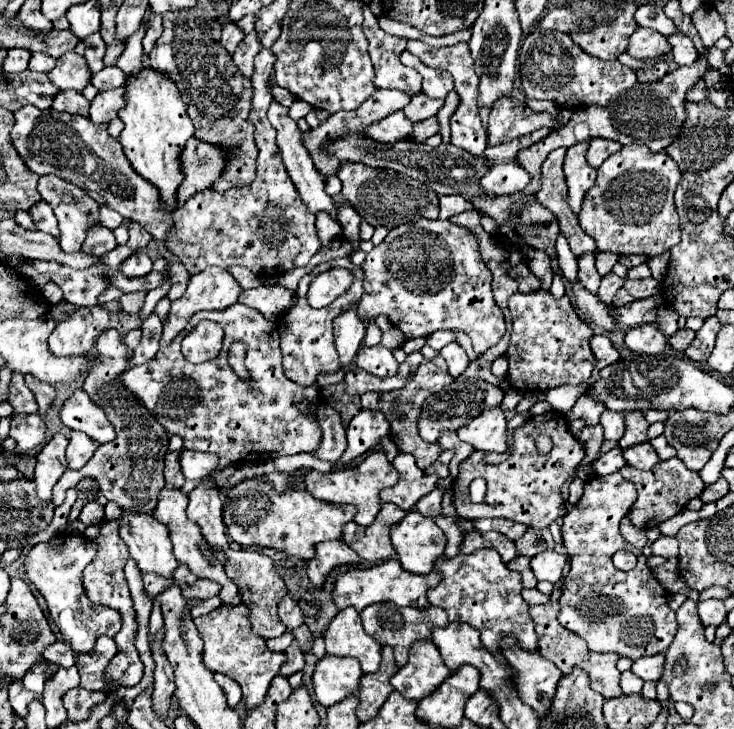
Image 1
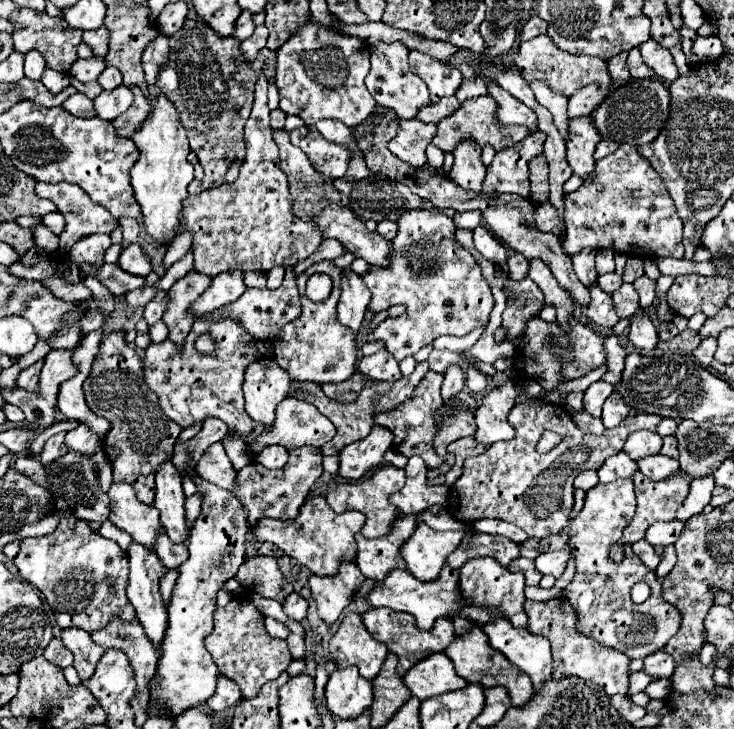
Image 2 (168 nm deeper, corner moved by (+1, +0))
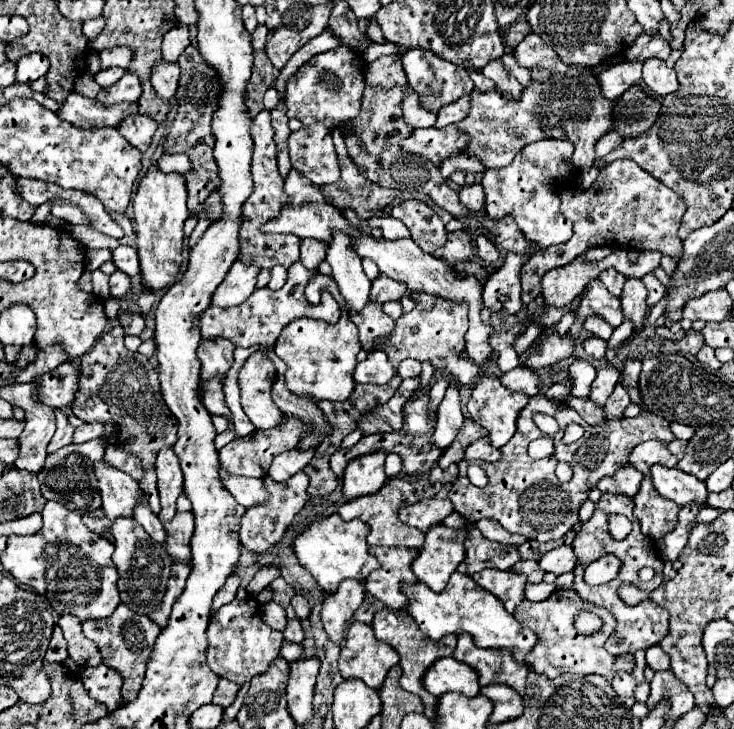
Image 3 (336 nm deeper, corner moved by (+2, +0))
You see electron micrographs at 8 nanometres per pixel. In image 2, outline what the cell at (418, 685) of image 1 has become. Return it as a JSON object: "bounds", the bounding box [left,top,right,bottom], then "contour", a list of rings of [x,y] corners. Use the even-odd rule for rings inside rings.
{"bounds":[404,652,466,700],"contour":[[[436,652],[412,666],[404,676],[404,684],[418,700],[426,700],[448,690],[460,690],[466,680],[454,672],[454,664],[444,652]]]}

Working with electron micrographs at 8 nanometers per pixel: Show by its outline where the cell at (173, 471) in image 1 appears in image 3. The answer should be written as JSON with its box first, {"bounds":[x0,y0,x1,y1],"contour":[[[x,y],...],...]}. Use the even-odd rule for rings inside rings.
{"bounds":[201,384,233,428],"contour":[[[209,384],[209,388],[205,388],[205,396],[201,398],[203,400],[203,406],[211,412],[211,410],[217,410],[219,416],[227,418],[229,420],[229,428],[233,428],[233,418],[231,418],[231,410],[227,408],[225,404],[225,396],[223,396],[223,384]]]}

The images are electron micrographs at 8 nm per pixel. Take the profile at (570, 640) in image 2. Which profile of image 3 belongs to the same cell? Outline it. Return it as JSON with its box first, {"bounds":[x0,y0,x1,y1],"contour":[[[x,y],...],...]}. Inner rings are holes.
{"bounds":[515,590,635,682],"contour":[[[555,590],[543,602],[523,600],[515,610],[515,618],[539,636],[537,648],[533,648],[533,652],[529,654],[529,666],[539,674],[545,674],[549,678],[557,678],[565,672],[575,672],[575,674],[583,674],[583,676],[585,674],[599,674],[599,676],[607,678],[609,682],[613,682],[613,678],[619,672],[629,672],[631,674],[633,668],[635,668],[635,658],[631,654],[611,656],[605,650],[605,640],[609,638],[609,634],[615,628],[613,616],[609,616],[609,612],[605,612],[605,608],[597,608],[597,606],[591,606],[591,604],[583,602],[577,596],[577,592],[573,592],[573,590]],[[579,612],[597,614],[603,620],[601,630],[595,632],[595,634],[579,634],[573,626],[573,618]]]}

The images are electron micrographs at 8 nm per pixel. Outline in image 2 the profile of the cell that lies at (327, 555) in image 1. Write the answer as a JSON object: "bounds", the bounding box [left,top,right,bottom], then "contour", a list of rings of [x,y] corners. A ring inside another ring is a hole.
{"bounds":[308,562,364,624],"contour":[[[344,562],[336,576],[322,578],[312,574],[308,582],[320,618],[326,624],[334,624],[340,618],[342,610],[354,600],[356,592],[364,582],[364,576],[354,562]]]}

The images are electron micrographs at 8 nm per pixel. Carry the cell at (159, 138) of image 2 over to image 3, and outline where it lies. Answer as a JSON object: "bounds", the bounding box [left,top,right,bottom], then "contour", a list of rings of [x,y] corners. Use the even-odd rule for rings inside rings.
{"bounds":[135,164,189,290],"contour":[[[151,164],[151,168],[143,174],[135,200],[135,234],[137,234],[137,254],[141,262],[143,286],[151,290],[159,290],[171,284],[181,268],[181,248],[183,248],[183,224],[189,218],[187,210],[187,188],[185,174],[171,172],[165,174],[159,164]]]}

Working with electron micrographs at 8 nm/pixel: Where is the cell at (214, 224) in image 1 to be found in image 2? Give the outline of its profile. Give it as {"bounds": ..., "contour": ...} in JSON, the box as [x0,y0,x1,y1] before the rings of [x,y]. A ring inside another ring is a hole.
{"bounds":[178,76,322,276],"contour":[[[264,76],[258,78],[256,82],[256,100],[252,106],[252,114],[246,122],[246,158],[240,166],[240,176],[234,184],[210,188],[202,194],[188,196],[184,200],[182,216],[184,224],[178,230],[180,234],[184,230],[194,232],[194,242],[192,242],[192,252],[194,252],[194,270],[204,272],[208,276],[216,276],[226,270],[260,270],[268,272],[274,266],[284,266],[290,268],[296,262],[308,258],[314,254],[322,242],[320,232],[314,228],[313,222],[304,222],[292,214],[292,200],[290,200],[290,190],[288,190],[288,180],[286,174],[280,170],[280,156],[278,156],[278,146],[272,138],[270,130],[270,108],[268,108],[268,96],[266,96],[266,86],[268,80]]]}

